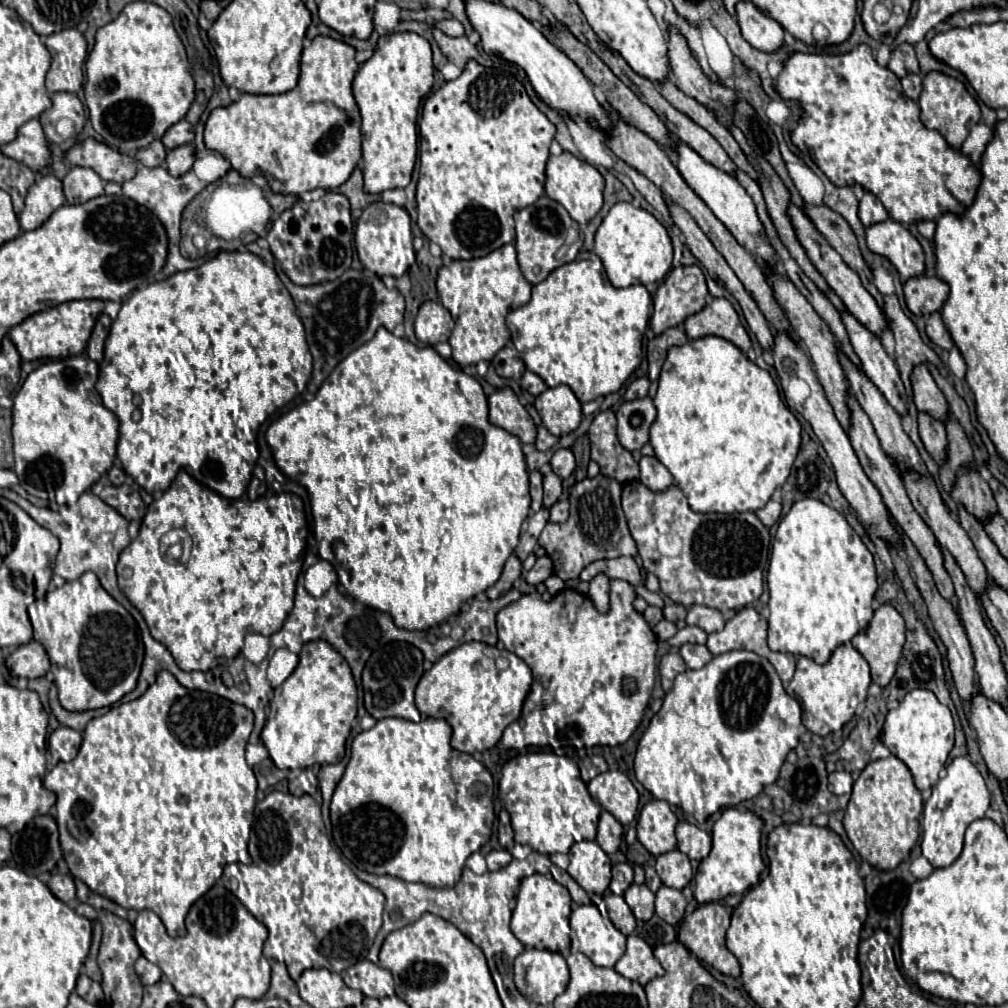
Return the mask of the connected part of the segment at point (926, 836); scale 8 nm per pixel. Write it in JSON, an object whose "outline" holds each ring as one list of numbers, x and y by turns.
{"outline":[[955,758,947,766,945,776,937,782,937,786,933,786,933,796,925,802,920,820,922,855,931,862,933,868,951,866,961,856,963,834,967,826,985,816,989,802,991,794,975,764,969,758]]}

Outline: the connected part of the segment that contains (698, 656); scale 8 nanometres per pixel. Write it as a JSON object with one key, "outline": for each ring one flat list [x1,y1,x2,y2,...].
{"outline":[[683,644,679,648,679,654,683,656,687,668,703,668,713,658,707,646,699,646,699,644]]}

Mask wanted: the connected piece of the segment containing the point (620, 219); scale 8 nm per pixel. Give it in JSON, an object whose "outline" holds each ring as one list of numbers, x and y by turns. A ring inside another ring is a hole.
{"outline":[[617,202,595,232,595,254,603,260,607,278,615,288,627,288,633,284,647,286,663,280,671,270,673,246,667,230,653,214,635,208,629,202]]}

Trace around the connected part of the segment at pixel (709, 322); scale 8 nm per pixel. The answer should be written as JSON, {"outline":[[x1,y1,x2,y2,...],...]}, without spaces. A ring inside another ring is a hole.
{"outline":[[713,298,713,302,705,306,705,310,689,316,683,328,693,340,711,334,733,342,741,352,747,352,751,348,749,334,727,298]]}

